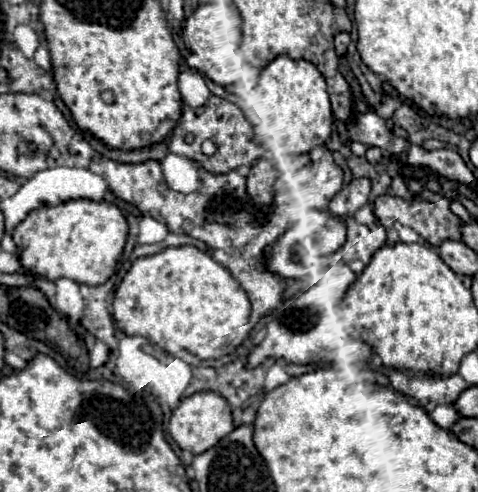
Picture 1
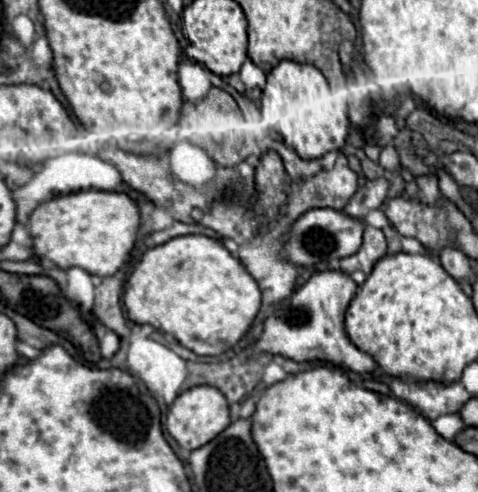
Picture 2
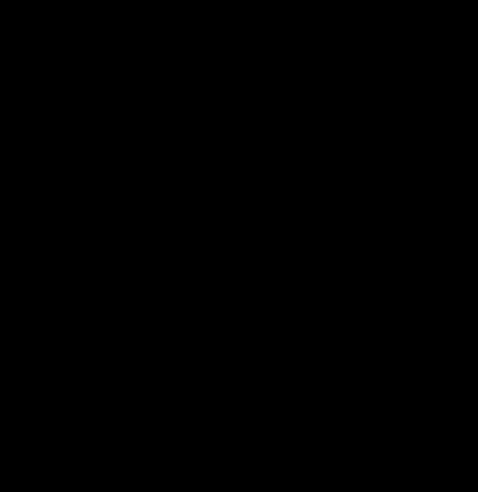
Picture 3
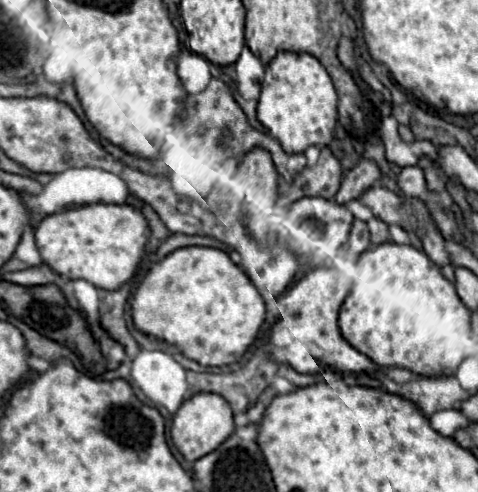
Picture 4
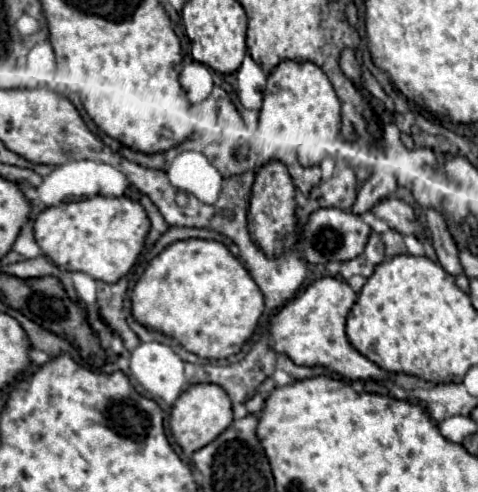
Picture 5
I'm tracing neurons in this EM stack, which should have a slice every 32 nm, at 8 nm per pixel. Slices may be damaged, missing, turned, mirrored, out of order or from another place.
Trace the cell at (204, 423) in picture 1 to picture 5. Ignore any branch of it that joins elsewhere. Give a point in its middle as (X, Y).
(203, 413)

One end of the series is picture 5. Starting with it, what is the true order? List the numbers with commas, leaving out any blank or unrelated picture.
5, 4, 2, 1

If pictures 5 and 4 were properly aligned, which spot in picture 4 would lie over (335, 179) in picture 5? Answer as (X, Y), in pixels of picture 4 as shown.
(319, 167)

